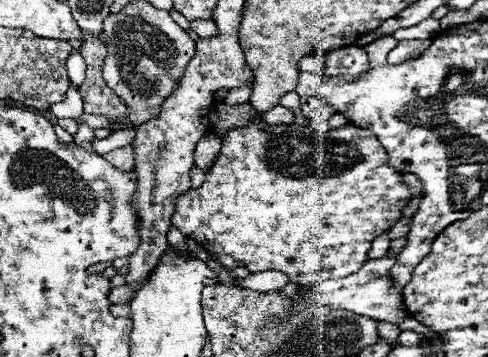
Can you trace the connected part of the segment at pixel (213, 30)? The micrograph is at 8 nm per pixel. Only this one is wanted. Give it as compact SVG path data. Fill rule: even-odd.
M205 19L205 21L195 21L191 23L191 29L199 35L199 37L215 37L217 35L217 25L213 19Z

